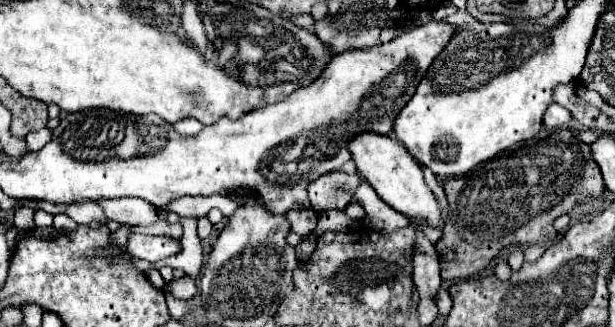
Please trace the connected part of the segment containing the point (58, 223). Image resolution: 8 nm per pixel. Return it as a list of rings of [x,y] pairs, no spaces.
[[[60,213],[54,216],[53,227],[61,233],[76,230],[78,224],[74,222],[68,215]]]

